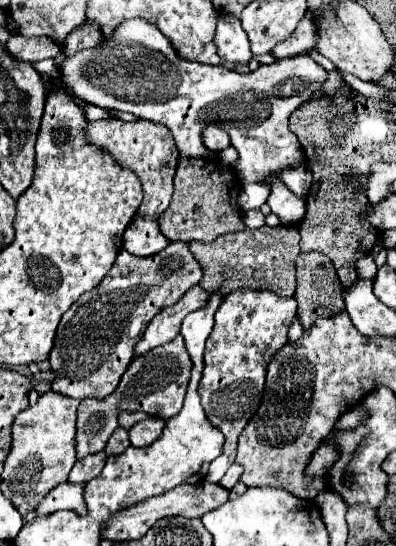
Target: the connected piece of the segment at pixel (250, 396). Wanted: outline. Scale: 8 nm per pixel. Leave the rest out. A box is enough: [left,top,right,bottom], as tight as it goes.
[198,287,296,483]

